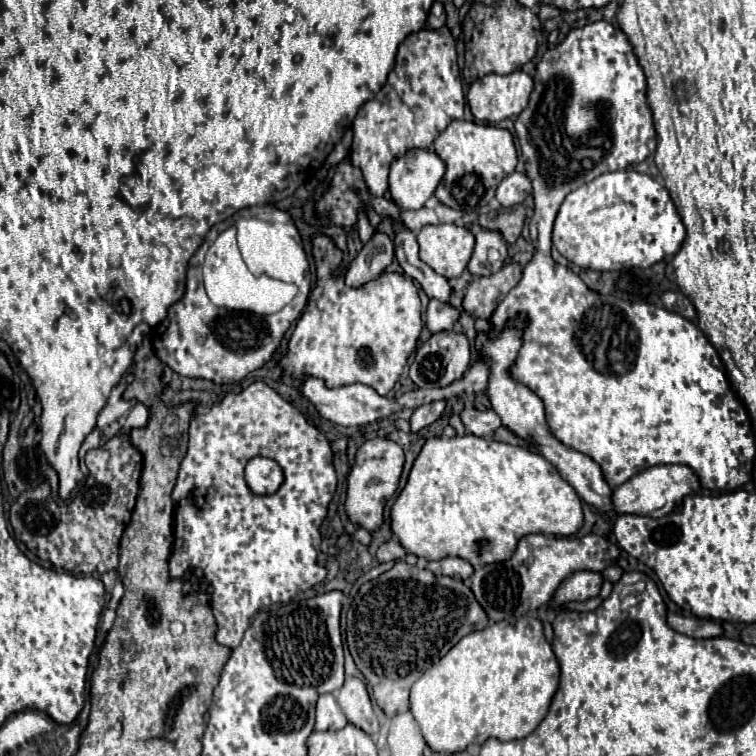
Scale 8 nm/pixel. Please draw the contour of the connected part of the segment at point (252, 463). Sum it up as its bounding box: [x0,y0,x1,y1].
[245,456,285,496]

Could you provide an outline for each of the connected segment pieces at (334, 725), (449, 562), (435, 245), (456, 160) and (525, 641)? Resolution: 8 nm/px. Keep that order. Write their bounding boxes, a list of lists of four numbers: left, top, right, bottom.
[[315,694,347,730],[427,556,473,580],[417,224,475,278],[433,120,517,214],[411,616,559,752]]

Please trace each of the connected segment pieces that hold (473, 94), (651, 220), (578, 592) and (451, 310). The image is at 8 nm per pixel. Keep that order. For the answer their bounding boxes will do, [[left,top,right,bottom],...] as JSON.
[[467,70,533,122],[553,170,685,270],[551,570,603,608],[425,298,461,334]]

